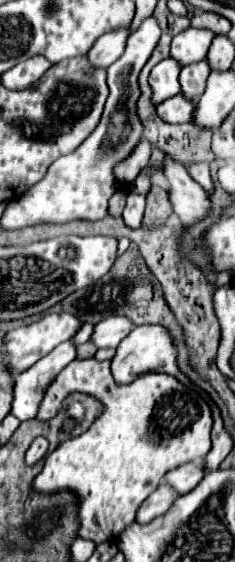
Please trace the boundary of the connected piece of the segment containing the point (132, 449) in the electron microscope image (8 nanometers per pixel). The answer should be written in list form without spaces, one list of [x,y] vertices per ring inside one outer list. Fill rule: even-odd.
[[[84,359],[84,361],[72,361],[48,385],[46,395],[40,401],[36,417],[38,419],[54,417],[60,409],[60,401],[68,393],[74,393],[74,391],[96,397],[104,405],[104,411],[92,423],[92,429],[88,429],[80,437],[60,443],[46,457],[44,469],[34,479],[34,491],[44,493],[44,495],[50,495],[56,491],[72,491],[78,497],[80,527],[78,527],[76,537],[88,539],[94,543],[116,541],[118,535],[124,531],[124,527],[134,523],[136,509],[152,491],[156,491],[166,471],[180,467],[184,463],[190,463],[190,461],[204,459],[206,451],[210,451],[210,429],[212,429],[210,407],[194,389],[178,383],[174,377],[166,373],[146,373],[146,375],[140,375],[130,385],[116,385],[110,373],[110,361]]]

